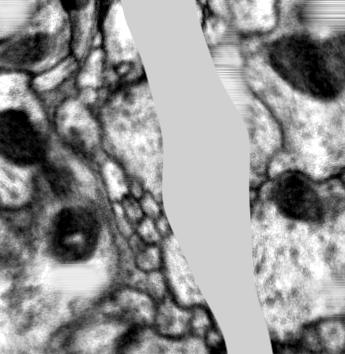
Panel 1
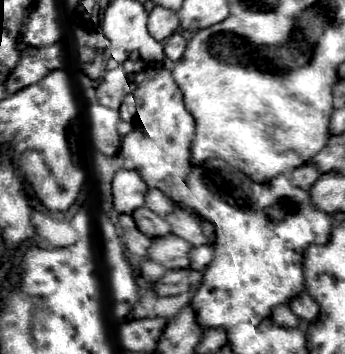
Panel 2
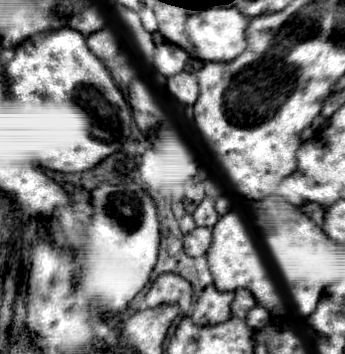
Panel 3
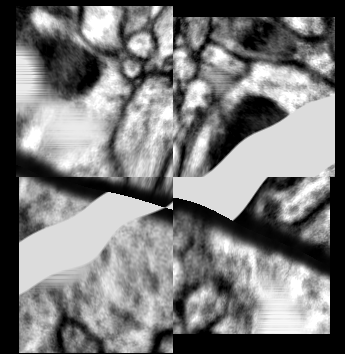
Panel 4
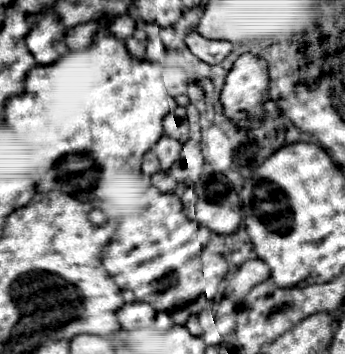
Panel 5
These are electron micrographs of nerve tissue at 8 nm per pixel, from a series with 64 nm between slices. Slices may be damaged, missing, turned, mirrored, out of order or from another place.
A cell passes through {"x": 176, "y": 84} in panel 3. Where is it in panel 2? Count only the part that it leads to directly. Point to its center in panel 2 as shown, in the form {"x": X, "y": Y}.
{"x": 175, "y": 48}

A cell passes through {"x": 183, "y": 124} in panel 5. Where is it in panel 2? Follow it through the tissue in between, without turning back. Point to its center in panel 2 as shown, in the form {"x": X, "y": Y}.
{"x": 150, "y": 224}

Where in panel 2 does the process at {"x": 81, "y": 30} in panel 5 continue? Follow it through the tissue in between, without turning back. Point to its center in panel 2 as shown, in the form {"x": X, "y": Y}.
{"x": 282, "y": 316}

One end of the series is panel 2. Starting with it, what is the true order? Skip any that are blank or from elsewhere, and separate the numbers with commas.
2, 4, 1, 3, 5

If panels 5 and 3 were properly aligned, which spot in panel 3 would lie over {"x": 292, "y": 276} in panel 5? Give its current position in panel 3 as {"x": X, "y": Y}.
{"x": 63, "y": 42}

